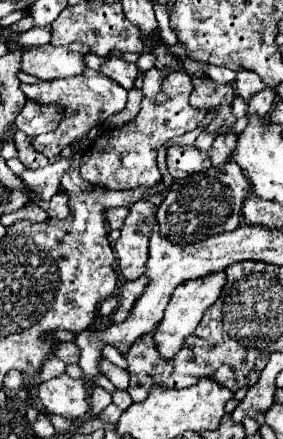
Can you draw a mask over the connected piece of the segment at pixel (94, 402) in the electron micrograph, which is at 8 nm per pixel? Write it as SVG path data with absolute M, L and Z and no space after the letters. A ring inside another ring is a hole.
M92 387L90 393L90 413L92 417L100 417L100 413L112 403L112 395L102 387Z

